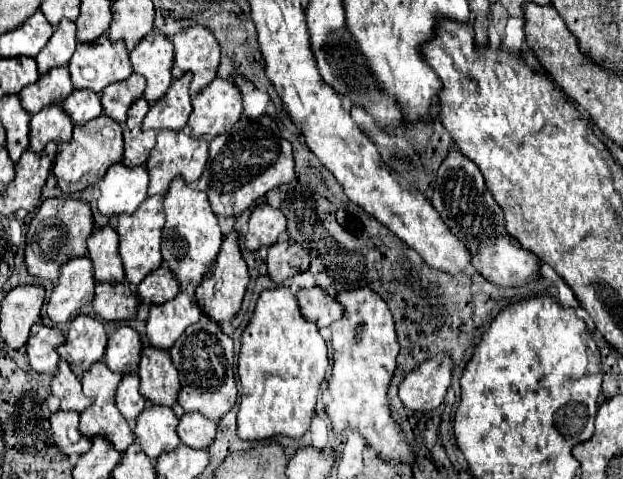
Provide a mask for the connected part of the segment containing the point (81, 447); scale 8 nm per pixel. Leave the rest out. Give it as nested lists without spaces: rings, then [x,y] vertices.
[[[55,412],[49,416],[53,442],[63,454],[85,454],[91,448],[91,438],[79,432],[79,414],[75,412]]]

